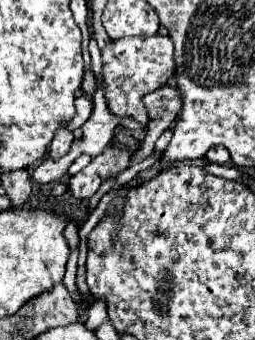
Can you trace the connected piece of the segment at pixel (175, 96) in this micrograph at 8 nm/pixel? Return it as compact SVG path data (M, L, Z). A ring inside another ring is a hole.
M176 87L158 89L158 93L150 93L144 97L144 105L150 115L150 131L142 141L141 147L132 156L130 166L145 160L154 150L156 139L178 119L182 107L182 95Z

